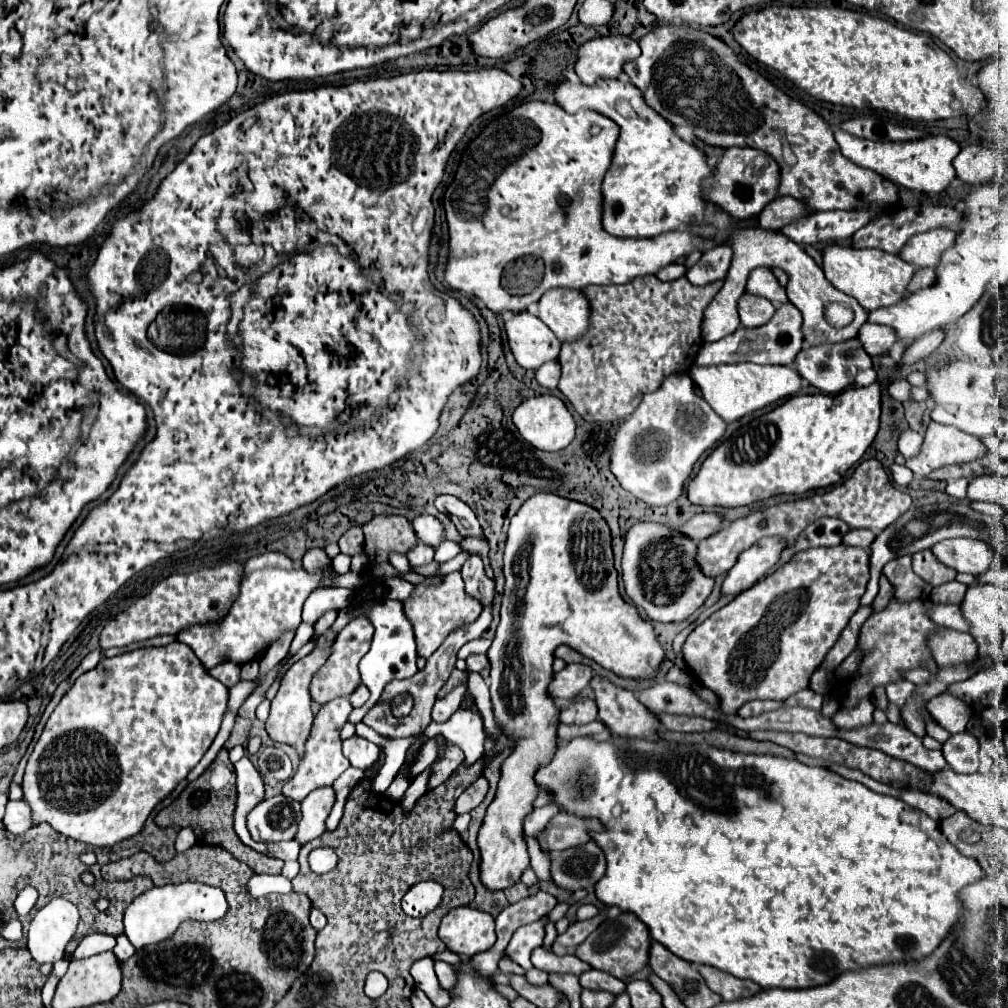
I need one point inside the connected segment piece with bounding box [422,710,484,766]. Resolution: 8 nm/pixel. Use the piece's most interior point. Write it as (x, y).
(464, 728)

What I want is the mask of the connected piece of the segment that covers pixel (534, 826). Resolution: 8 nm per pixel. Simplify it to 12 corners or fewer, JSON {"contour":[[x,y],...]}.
{"contour":[[554,804],[534,808],[524,818],[528,836],[540,834],[560,812]]}

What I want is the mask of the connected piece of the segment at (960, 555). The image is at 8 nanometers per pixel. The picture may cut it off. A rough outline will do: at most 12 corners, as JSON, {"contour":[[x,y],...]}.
{"contour":[[972,538],[934,544],[932,554],[956,572],[996,564],[990,544]]}

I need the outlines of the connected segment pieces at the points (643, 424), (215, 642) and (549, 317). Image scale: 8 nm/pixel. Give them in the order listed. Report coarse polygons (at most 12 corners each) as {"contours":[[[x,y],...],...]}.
{"contours":[[[668,376],[618,426],[610,472],[650,506],[684,492],[726,422]],[[282,552],[246,562],[226,618],[176,638],[204,668],[258,660],[298,628],[312,576]],[[548,290],[539,318],[558,340],[588,330],[580,290]]]}

